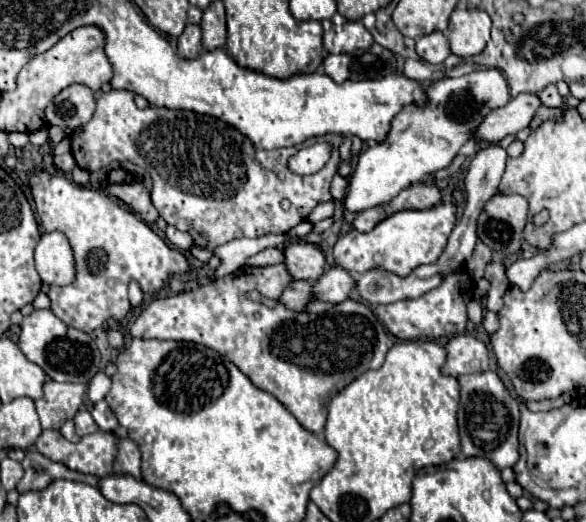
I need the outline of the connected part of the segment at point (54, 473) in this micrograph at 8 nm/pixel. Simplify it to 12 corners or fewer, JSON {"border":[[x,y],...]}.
{"border":[[26,451],[18,493],[40,491],[56,479],[98,485],[94,475]]}

